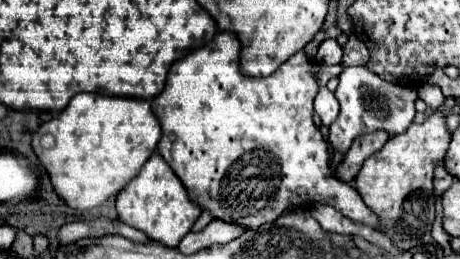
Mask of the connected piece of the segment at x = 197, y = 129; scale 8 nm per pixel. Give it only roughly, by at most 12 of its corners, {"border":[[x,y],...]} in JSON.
{"border":[[218,32],[150,100],[192,202],[246,230],[376,228],[312,122],[316,64],[240,74]]}

